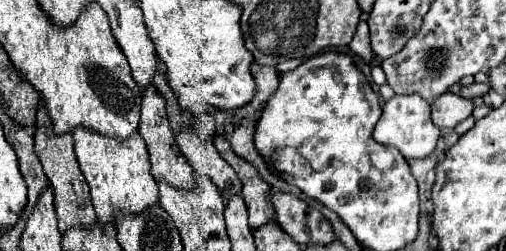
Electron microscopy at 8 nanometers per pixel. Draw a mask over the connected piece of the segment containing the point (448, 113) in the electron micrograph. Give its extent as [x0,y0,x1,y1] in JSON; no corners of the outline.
[431,93,473,129]

